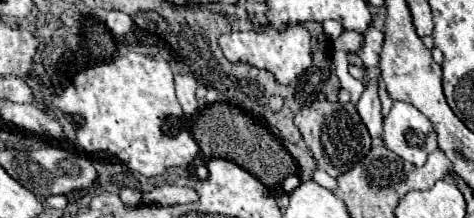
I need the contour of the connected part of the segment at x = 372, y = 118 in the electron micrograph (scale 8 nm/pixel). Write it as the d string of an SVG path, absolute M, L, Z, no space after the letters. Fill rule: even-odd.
M370 77L366 81L366 89L364 89L360 101L356 103L356 109L374 141L380 141L380 137L382 137L382 119L384 119L380 113L378 83L380 83L380 77Z

